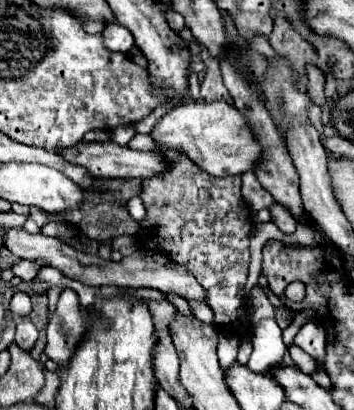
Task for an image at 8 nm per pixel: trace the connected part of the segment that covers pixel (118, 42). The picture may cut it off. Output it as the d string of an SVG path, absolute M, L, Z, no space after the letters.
M107 24L103 30L103 42L107 50L123 52L127 54L133 48L133 36L125 26L119 24Z

